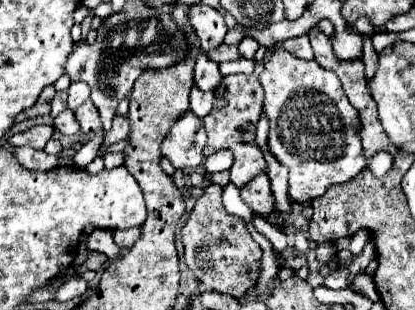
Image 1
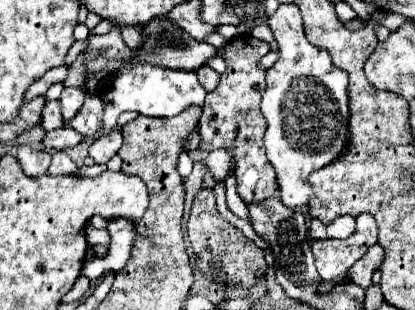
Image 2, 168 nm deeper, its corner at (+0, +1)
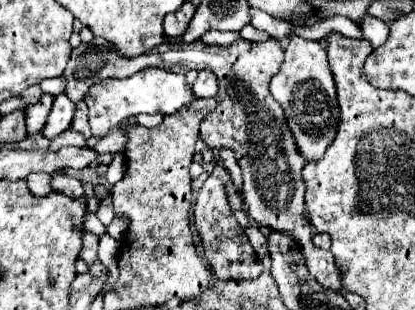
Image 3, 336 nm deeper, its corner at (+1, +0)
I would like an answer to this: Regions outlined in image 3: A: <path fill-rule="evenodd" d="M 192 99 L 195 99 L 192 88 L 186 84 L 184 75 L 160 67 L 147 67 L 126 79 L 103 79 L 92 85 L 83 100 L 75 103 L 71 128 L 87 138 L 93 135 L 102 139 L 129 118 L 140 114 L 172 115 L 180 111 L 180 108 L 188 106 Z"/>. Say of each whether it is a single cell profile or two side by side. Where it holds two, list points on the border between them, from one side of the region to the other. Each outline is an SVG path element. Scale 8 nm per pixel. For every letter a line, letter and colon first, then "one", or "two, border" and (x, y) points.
A: two, border (83, 99), (88, 110), (88, 125), (92, 134)

